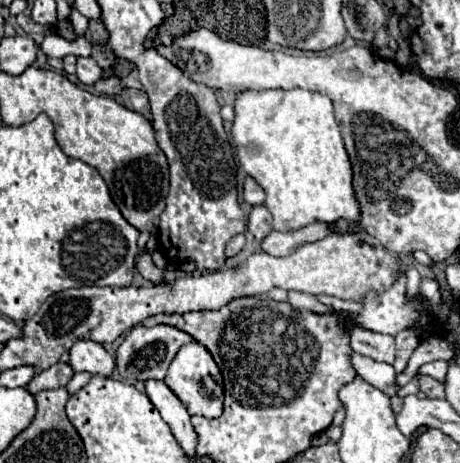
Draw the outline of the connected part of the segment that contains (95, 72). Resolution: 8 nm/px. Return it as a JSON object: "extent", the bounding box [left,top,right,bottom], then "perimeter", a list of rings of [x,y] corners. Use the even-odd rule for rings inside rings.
{"extent":[76,57,102,87],"perimeter":[[[78,57],[76,75],[78,75],[80,83],[92,87],[96,81],[102,79],[102,69],[100,69],[100,65],[92,57]]]}

